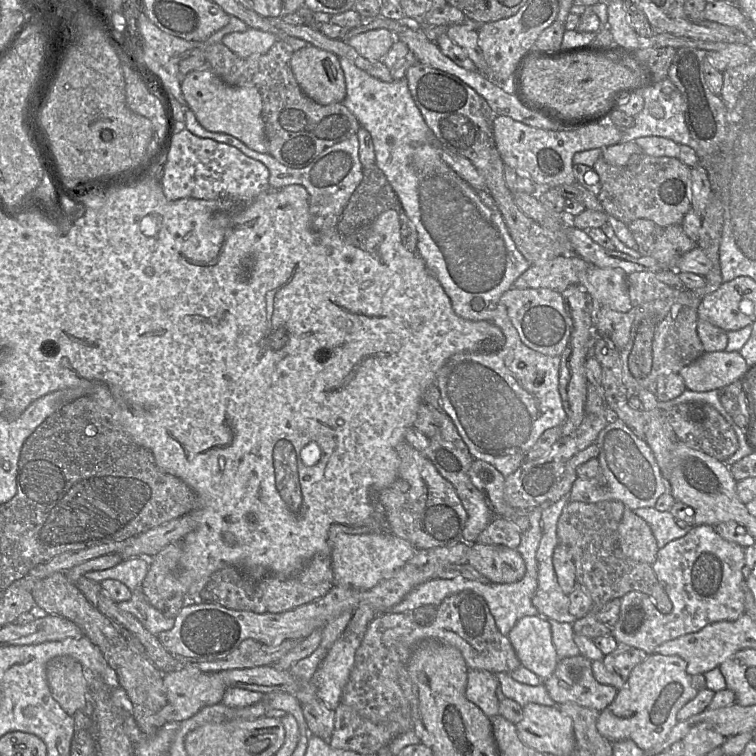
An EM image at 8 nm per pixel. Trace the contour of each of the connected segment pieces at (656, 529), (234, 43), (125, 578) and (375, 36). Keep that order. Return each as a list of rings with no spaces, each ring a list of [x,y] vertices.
[[[639,508],[634,513],[650,526],[659,549],[669,542],[685,536],[694,525],[680,528],[670,511],[658,511],[656,508]]]
[[[249,28],[245,32],[233,32],[226,35],[222,43],[236,55],[247,58],[253,54],[264,54],[278,41],[276,35]]]
[[[135,557],[123,560],[120,564],[102,571],[91,571],[84,576],[101,583],[106,579],[118,580],[125,584],[131,591],[142,588],[149,569],[149,559]]]
[[[380,28],[356,35],[347,43],[369,61],[383,61],[396,40],[396,34],[388,29]]]

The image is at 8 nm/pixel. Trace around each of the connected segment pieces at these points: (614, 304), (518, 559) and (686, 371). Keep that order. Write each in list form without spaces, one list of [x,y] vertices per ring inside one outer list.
[[[593,264],[579,272],[579,285],[585,289],[597,306],[607,306],[618,312],[627,312],[632,308],[625,272],[619,268],[600,268]]]
[[[471,544],[468,564],[493,583],[517,582],[526,572],[525,562],[517,549],[503,545]]]
[[[738,351],[704,352],[699,358],[679,372],[685,386],[691,391],[721,389],[742,379],[749,367]]]

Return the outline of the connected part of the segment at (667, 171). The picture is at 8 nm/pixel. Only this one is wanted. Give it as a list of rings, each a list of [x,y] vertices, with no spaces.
[[[646,154],[634,163],[615,166],[607,163],[601,155],[593,166],[599,175],[601,189],[598,200],[607,215],[625,224],[636,219],[648,219],[662,228],[681,224],[691,207],[691,168],[679,158]]]

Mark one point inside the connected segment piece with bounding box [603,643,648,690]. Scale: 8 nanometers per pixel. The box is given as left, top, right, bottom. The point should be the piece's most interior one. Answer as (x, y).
(619, 663)

